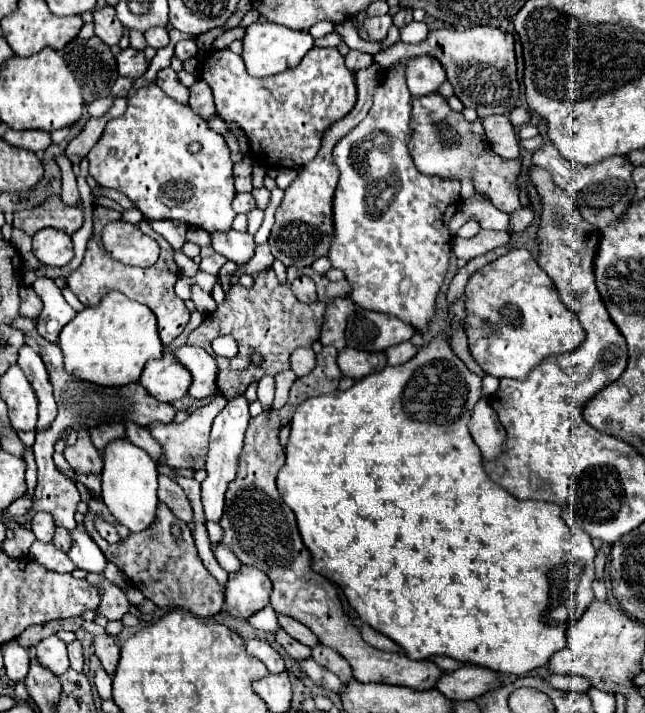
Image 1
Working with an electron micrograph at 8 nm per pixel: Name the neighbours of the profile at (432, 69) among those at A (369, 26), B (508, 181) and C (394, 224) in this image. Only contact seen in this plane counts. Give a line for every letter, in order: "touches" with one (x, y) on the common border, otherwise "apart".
A: apart
B: touches (425, 95)
C: touches (406, 80)

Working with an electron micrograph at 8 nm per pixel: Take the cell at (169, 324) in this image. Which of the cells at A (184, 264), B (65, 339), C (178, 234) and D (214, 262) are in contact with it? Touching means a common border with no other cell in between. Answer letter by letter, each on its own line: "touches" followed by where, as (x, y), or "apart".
A: touches (176, 263)
B: touches (134, 301)
C: touches (166, 240)
D: apart

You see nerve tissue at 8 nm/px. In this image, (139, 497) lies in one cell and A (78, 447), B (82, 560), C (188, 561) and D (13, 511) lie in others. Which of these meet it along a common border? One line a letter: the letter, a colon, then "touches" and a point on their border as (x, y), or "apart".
A: touches (102, 462)
B: apart
C: touches (125, 525)
D: apart

